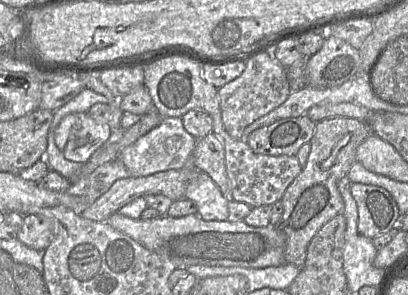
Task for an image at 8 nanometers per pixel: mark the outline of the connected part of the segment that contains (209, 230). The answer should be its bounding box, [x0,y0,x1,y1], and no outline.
[106,212,286,269]

